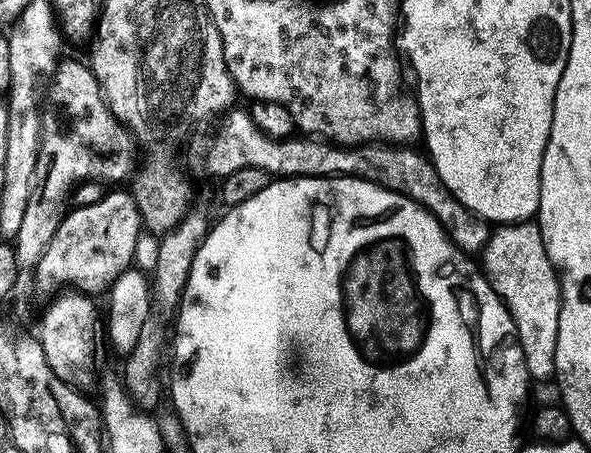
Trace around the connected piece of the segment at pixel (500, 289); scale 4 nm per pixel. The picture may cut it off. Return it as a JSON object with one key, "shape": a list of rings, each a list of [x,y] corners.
{"shape":[[[516,222],[496,227],[481,254],[481,271],[513,318],[528,377],[532,381],[550,381],[555,375],[557,326],[563,294],[561,277],[545,250],[538,223]]]}

